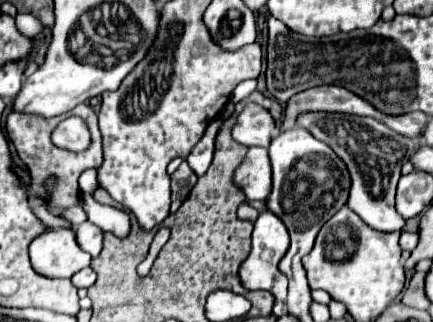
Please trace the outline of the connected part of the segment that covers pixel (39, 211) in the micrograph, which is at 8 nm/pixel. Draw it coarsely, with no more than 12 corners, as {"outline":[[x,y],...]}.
{"outline":[[42,204],[33,213],[49,227],[71,227],[72,224],[49,213]]}

